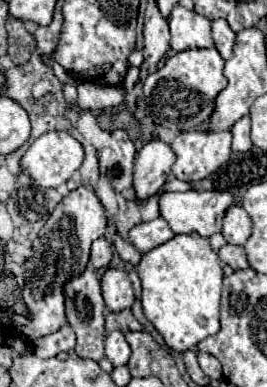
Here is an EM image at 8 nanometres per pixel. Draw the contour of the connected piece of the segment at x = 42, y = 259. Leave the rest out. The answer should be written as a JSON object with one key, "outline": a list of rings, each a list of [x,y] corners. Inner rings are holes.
{"outline":[[[79,186],[57,204],[47,224],[33,240],[35,254],[25,262],[25,284],[21,294],[29,308],[31,324],[21,326],[19,334],[27,342],[31,342],[33,338],[57,332],[67,324],[65,306],[63,306],[63,284],[85,270],[89,262],[89,248],[93,240],[101,238],[103,234],[105,234],[105,210],[97,194],[93,192],[93,188]],[[73,240],[77,246],[75,250],[73,250]]]}

